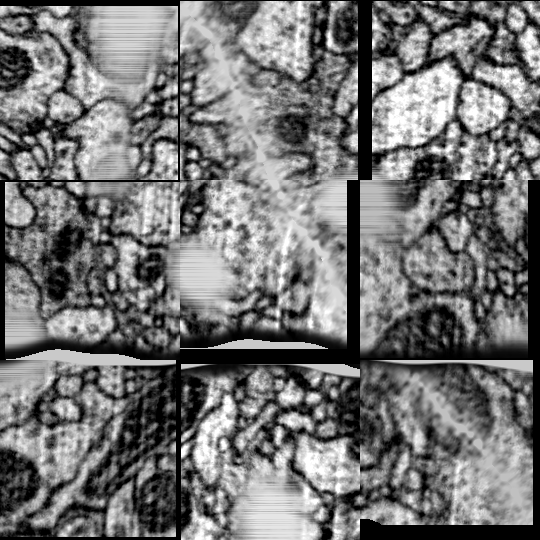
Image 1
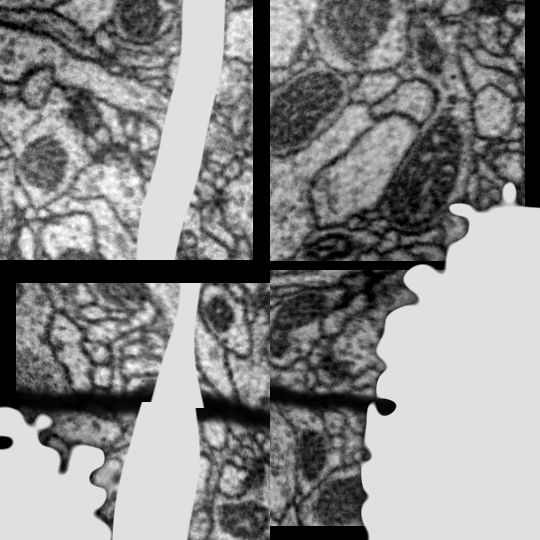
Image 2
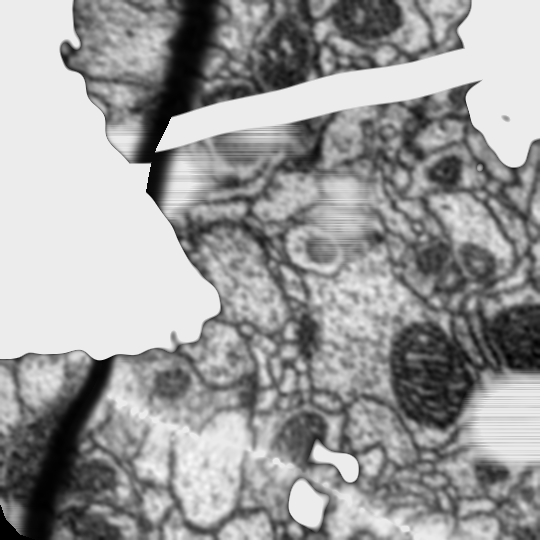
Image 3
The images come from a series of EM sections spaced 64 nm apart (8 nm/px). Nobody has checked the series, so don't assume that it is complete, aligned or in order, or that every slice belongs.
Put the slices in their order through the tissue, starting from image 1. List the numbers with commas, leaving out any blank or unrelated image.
1, 3, 2

